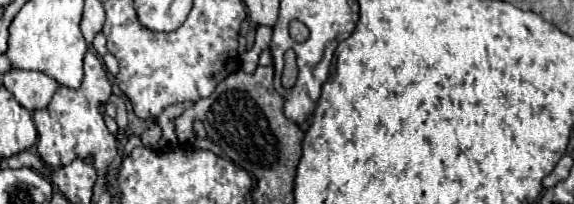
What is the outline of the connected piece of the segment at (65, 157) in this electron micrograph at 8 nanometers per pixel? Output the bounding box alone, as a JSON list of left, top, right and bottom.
[33,51,117,175]

